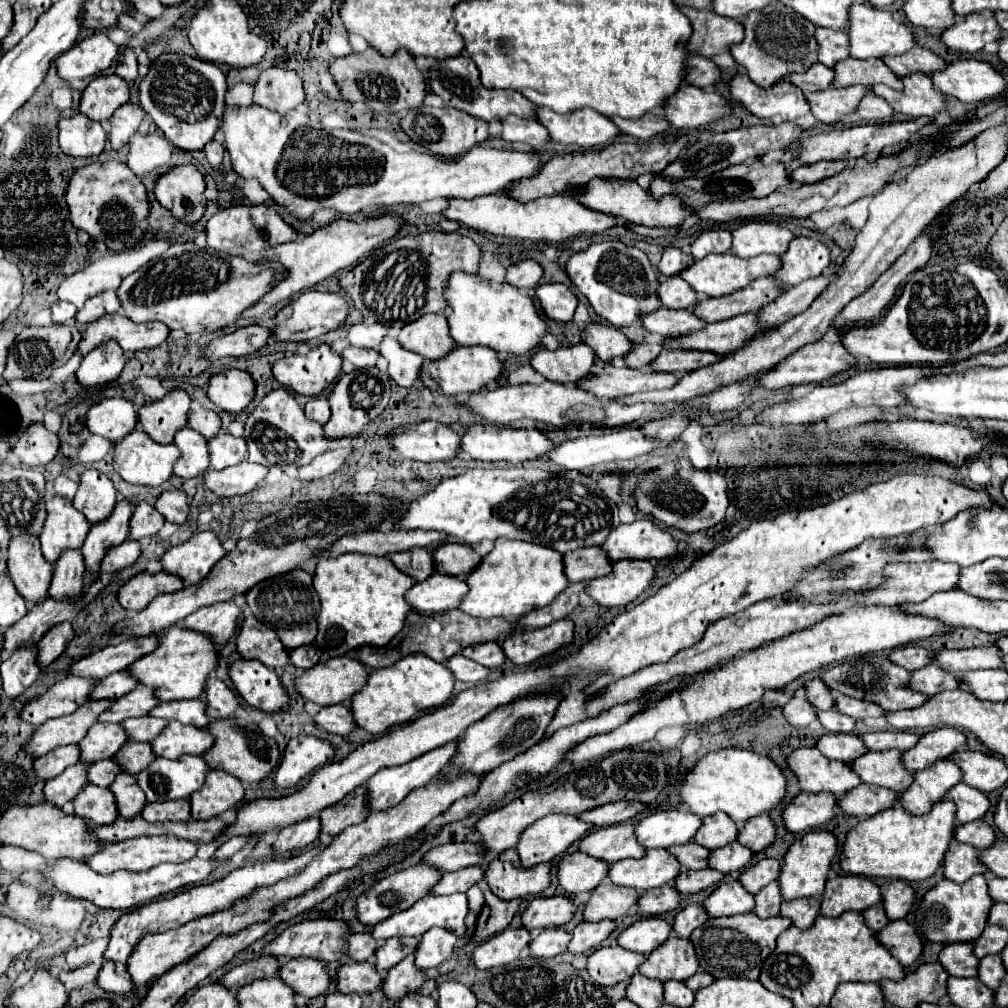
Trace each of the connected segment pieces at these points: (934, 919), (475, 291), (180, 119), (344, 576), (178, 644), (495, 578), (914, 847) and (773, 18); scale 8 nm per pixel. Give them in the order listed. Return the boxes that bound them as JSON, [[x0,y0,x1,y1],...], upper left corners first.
[[906,875,994,943],[446,273,548,355],[138,55,226,151],[314,553,414,659],[130,627,220,701],[460,537,568,619],[840,799,956,881],[732,1,818,87]]

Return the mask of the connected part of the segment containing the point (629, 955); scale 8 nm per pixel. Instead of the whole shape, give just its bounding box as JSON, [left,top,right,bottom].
[588,945,646,985]

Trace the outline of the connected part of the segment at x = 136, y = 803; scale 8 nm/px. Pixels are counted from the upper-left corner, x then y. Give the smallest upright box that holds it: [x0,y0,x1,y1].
[110,773,146,819]

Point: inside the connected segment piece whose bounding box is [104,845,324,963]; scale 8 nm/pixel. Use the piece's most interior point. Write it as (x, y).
(169, 913)

